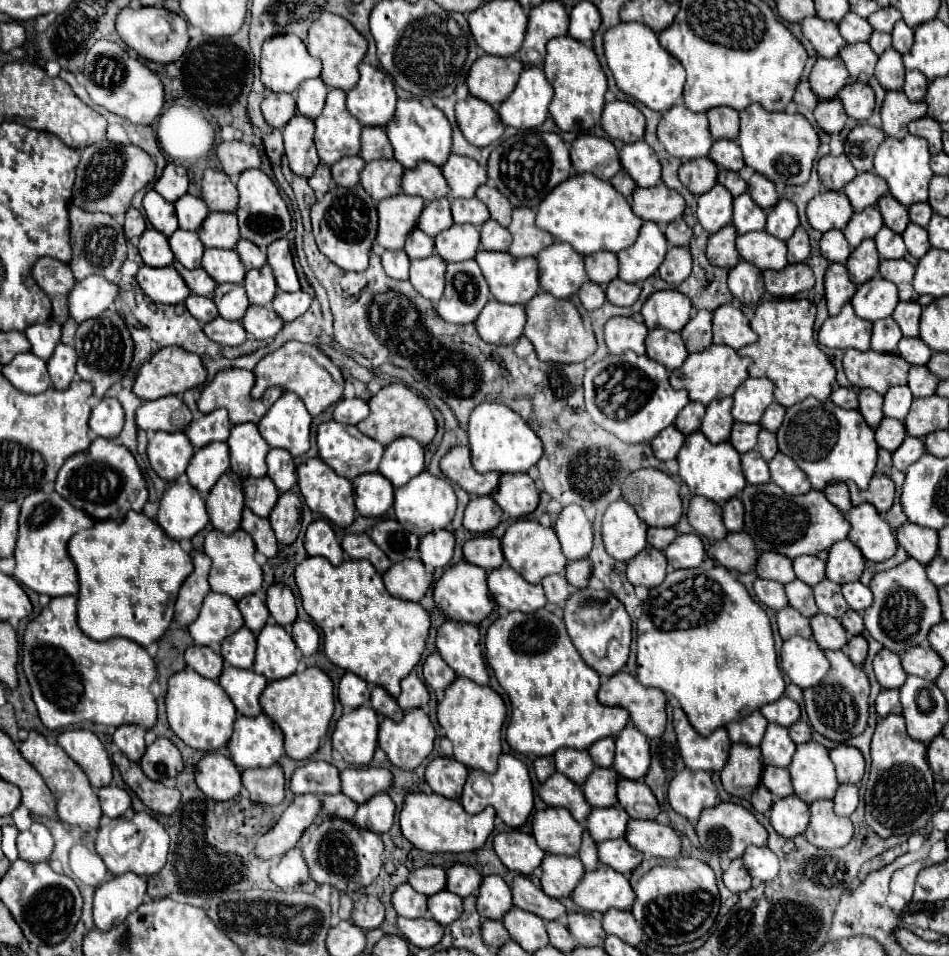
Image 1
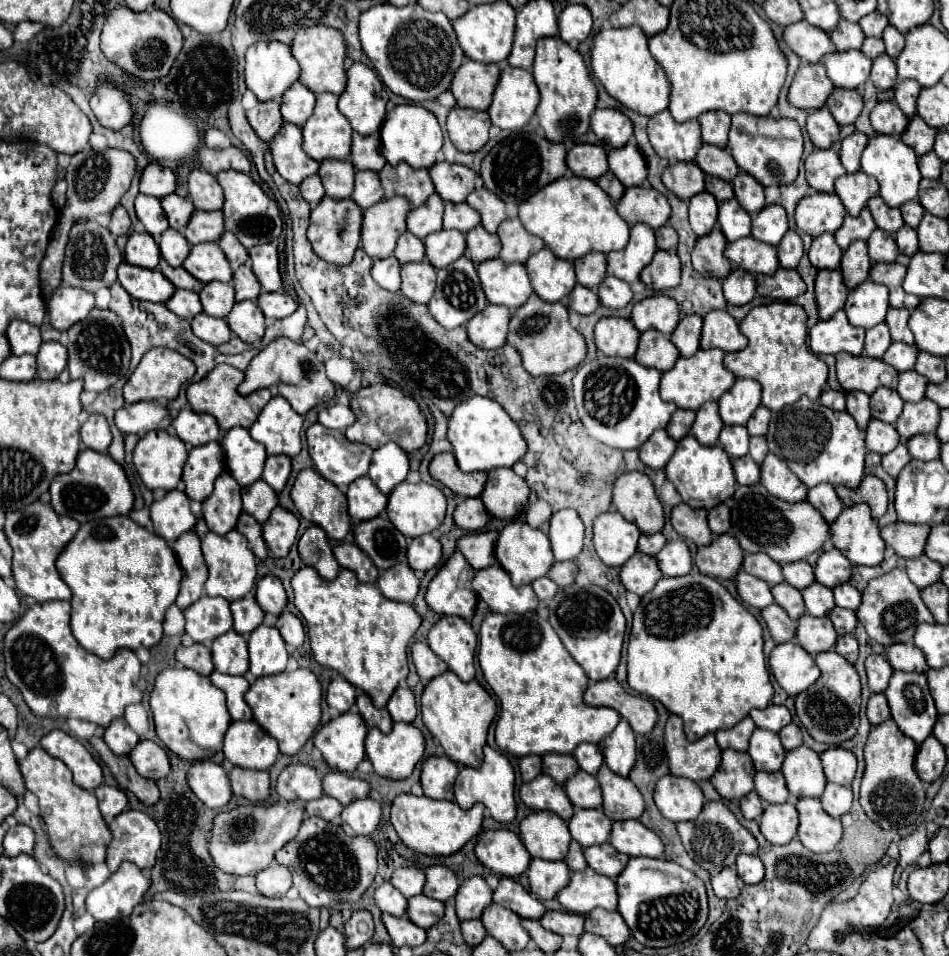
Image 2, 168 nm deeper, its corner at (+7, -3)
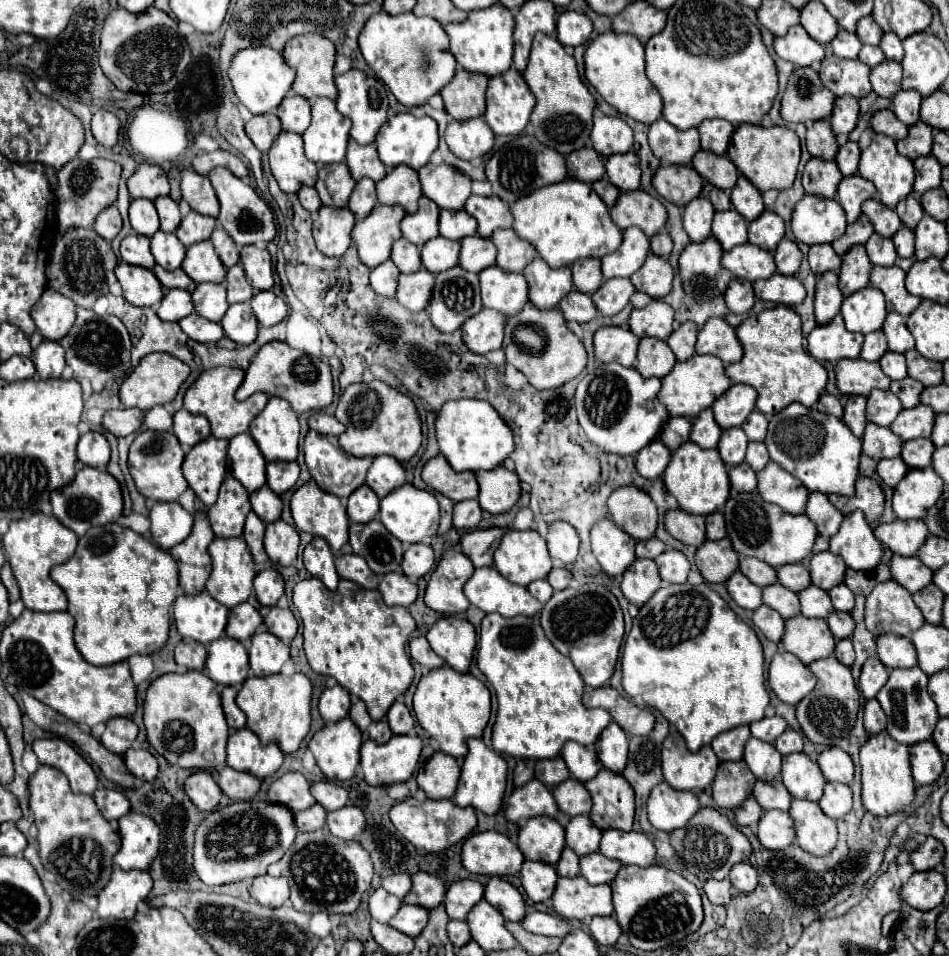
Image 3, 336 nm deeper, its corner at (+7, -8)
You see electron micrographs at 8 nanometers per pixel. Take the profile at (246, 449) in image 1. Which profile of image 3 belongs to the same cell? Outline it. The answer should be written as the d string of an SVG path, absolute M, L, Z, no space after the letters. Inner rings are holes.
M249 433L235 435L235 439L229 441L229 461L233 477L241 481L249 493L265 485L265 457Z

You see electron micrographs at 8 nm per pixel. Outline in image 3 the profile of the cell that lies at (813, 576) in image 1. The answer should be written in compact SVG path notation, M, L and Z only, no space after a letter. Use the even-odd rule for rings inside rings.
M789 563L789 565L783 565L777 569L777 581L791 589L793 593L799 593L803 591L805 587L811 585L811 579L809 579L809 571L801 565L801 563Z

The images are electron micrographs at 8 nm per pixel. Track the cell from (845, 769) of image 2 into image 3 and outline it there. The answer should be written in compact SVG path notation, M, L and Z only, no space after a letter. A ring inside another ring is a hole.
M829 747L825 749L819 759L817 759L821 773L825 777L825 781L837 781L837 783L851 783L853 781L853 761L851 757L839 749L839 747Z

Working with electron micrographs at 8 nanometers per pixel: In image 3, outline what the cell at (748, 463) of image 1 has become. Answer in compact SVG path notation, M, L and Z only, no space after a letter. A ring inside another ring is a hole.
M747 463L729 467L729 481L731 481L731 487L739 493L751 493L757 487L755 471Z

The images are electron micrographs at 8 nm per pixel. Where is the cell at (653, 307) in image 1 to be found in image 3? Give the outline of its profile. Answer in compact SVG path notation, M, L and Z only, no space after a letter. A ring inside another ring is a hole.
M655 299L643 309L633 309L629 317L629 329L639 337L657 337L667 339L673 331L673 309L661 301Z

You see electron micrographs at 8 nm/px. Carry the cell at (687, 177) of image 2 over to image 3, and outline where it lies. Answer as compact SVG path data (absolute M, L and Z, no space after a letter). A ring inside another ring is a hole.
M661 165L653 175L655 191L677 207L685 207L701 193L703 179L687 165Z

